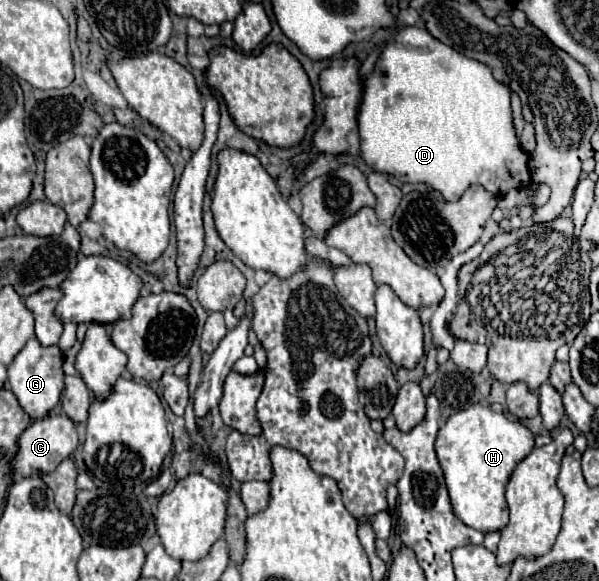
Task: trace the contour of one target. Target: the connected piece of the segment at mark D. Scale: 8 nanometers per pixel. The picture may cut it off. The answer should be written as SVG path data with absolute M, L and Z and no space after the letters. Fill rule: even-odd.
M405 26L405 28L399 30L399 34L395 36L395 44L391 44L383 50L383 54L379 56L379 60L375 64L375 72L367 78L365 94L363 94L363 102L361 102L361 110L359 110L359 134L361 134L361 156L373 170L391 174L401 182L429 184L437 192L441 192L443 198L449 200L449 202L457 200L463 194L465 186L473 186L473 184L485 184L485 188L489 192L493 192L495 196L503 196L511 188L521 188L521 186L531 184L531 176L529 176L529 168L527 168L529 156L521 150L519 140L517 140L515 130L513 130L509 88L503 86L501 82L497 82L491 76L491 70L487 66L483 66L481 62L475 62L475 60L451 50L449 46L443 46L439 40L431 38L431 34L427 30L419 30L417 26Z

